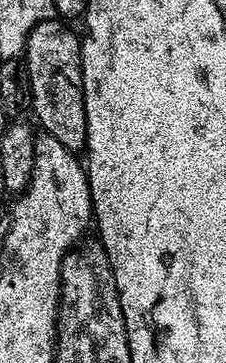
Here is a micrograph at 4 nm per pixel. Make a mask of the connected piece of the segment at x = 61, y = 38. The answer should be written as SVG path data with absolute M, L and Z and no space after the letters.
M49 19L47 21L40 21L35 27L30 31L30 35L28 36L28 44L24 46L24 52L22 54L22 60L25 65L28 67L28 74L30 75L30 87L32 88L32 103L30 106L31 112L36 112L36 117L40 120L40 125L45 134L49 137L53 137L54 139L58 139L58 143L62 143L62 147L66 147L67 149L71 149L73 151L80 151L87 146L88 136L86 135L86 107L84 106L84 73L80 70L80 43L81 38L79 36L76 37L71 33L70 30L67 29L64 25L65 22L60 19Z

